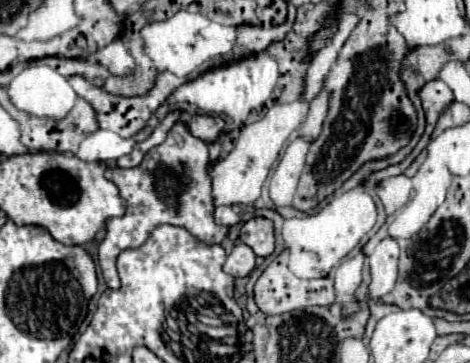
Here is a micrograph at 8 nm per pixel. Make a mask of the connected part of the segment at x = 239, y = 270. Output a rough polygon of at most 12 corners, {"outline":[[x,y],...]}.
{"outline":[[236,242],[226,258],[224,270],[244,278],[254,270],[252,248]]}

